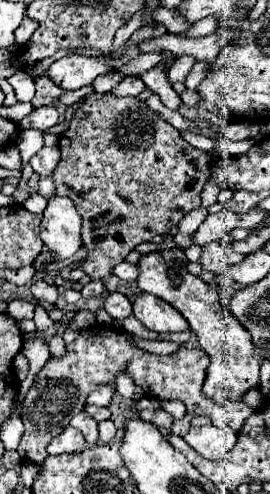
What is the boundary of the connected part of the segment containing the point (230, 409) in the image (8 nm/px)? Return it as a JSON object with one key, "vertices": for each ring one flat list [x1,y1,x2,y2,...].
{"vertices":[[93,325,83,329,73,343,65,345,63,357,51,355,47,359,47,363,37,373,35,383,29,387,25,401,21,405,21,419,25,425,25,433,19,441,17,453,21,455,23,461,41,465,47,459,49,441,65,431,73,415,83,411,89,393,101,383,113,385,115,375,123,369,131,375,131,379,139,387,143,387,145,393,149,393,149,397,179,399,187,405,189,413,207,415,217,427,229,427,235,433,239,433,247,417,253,415,253,409,247,407,245,403,215,403,213,399,201,393,201,385,205,381,205,373,209,367,209,355,205,351,181,347,171,355,153,355,131,345,129,337,131,335,125,333,123,329,115,329,109,325]]}

